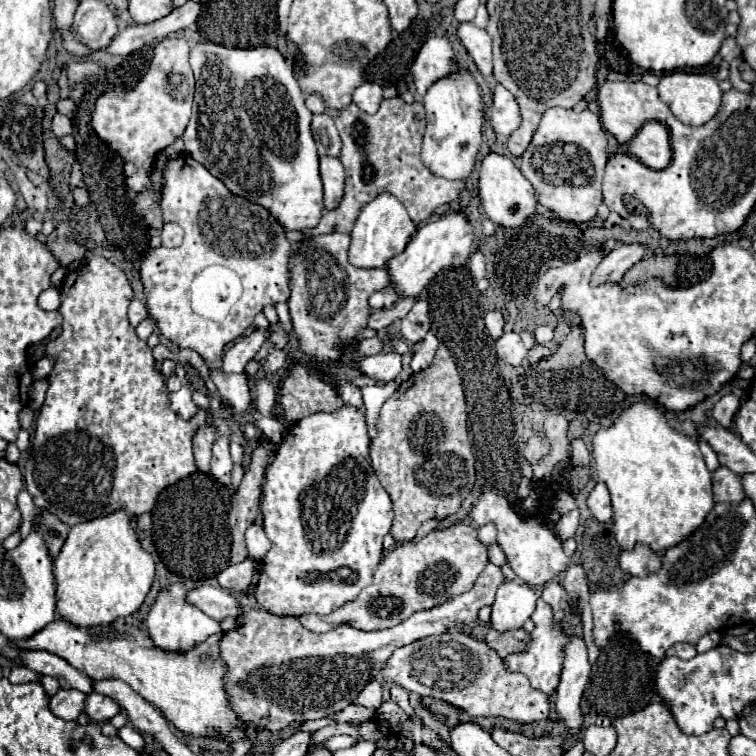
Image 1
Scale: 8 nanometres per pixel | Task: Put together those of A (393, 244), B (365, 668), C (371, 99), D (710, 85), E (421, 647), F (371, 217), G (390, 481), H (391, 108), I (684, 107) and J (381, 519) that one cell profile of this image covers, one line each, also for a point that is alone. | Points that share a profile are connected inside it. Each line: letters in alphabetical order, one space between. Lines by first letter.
A F
B
C
D I
E
G
H
J

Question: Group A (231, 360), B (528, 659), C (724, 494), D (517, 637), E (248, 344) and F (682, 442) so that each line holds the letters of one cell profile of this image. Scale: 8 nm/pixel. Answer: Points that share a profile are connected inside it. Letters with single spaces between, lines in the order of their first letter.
A E
B
C
D
F

